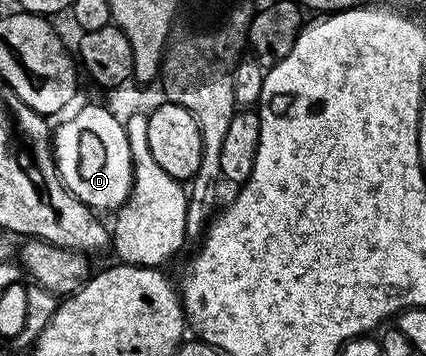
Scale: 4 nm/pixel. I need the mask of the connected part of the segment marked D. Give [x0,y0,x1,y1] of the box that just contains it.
[50,105,133,212]

